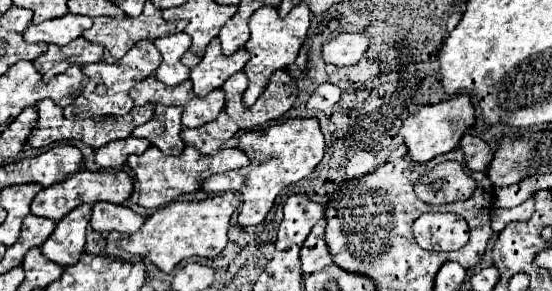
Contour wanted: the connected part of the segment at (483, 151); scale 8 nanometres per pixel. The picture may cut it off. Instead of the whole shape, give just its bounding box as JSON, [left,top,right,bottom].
[459,134,493,172]

